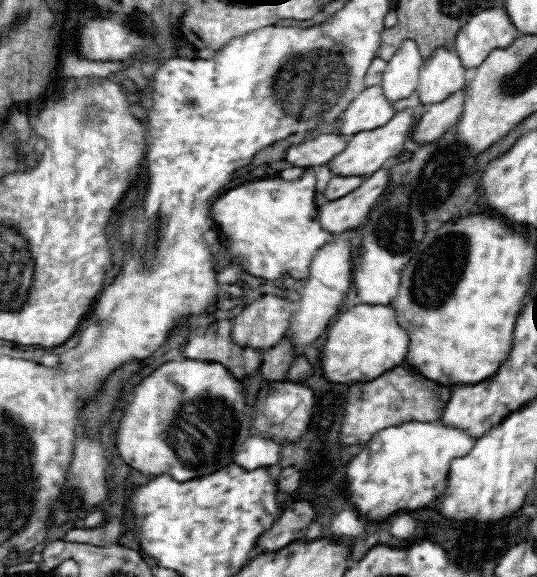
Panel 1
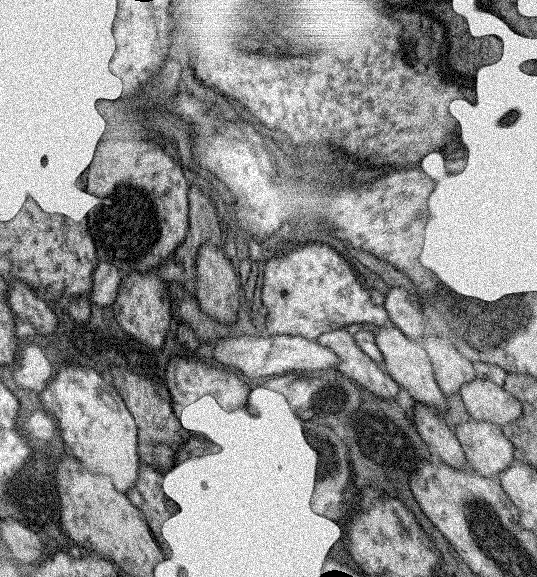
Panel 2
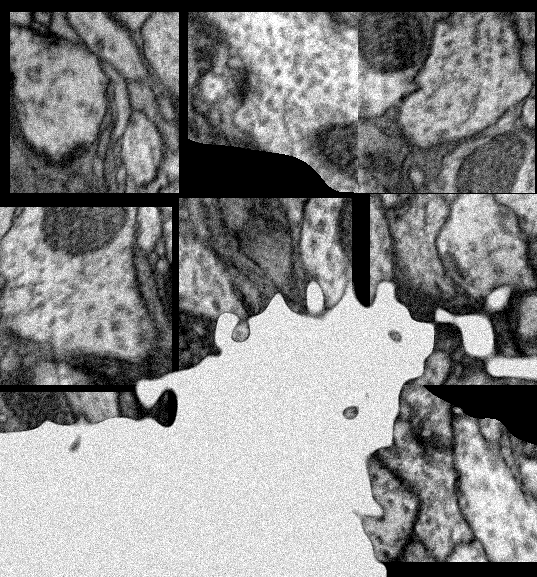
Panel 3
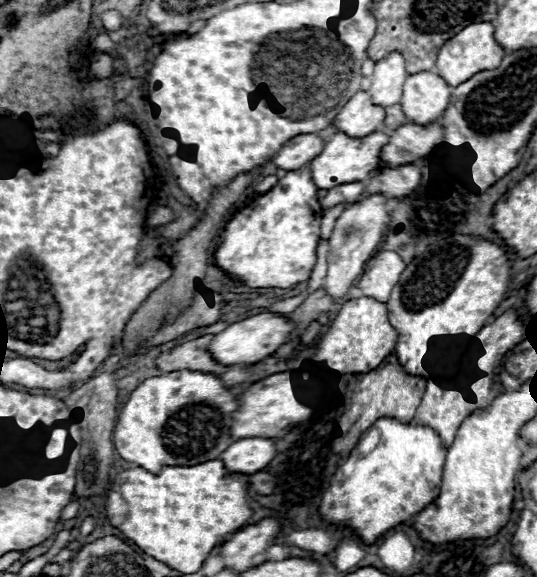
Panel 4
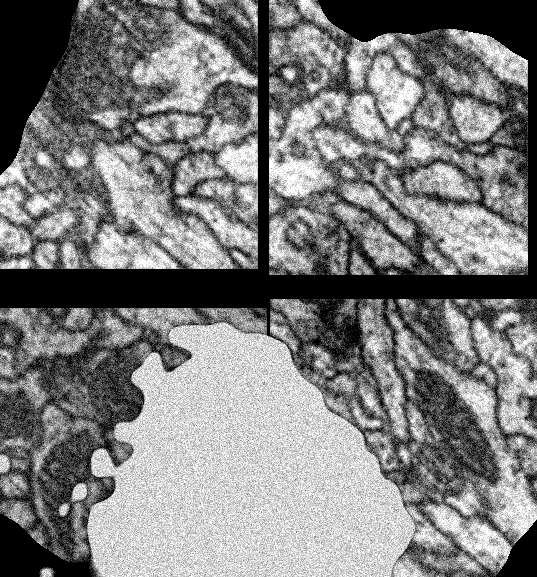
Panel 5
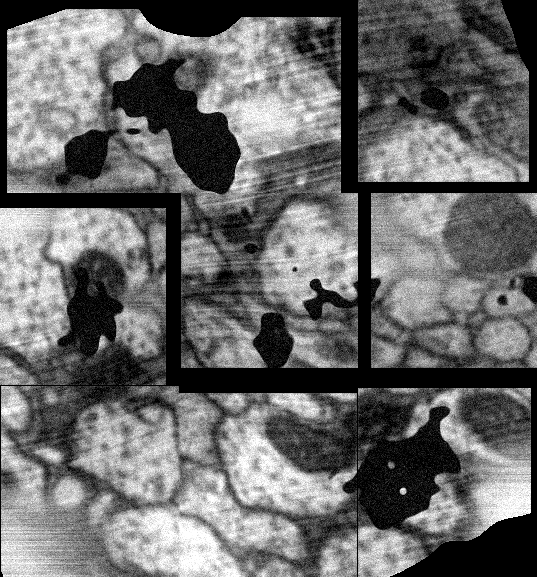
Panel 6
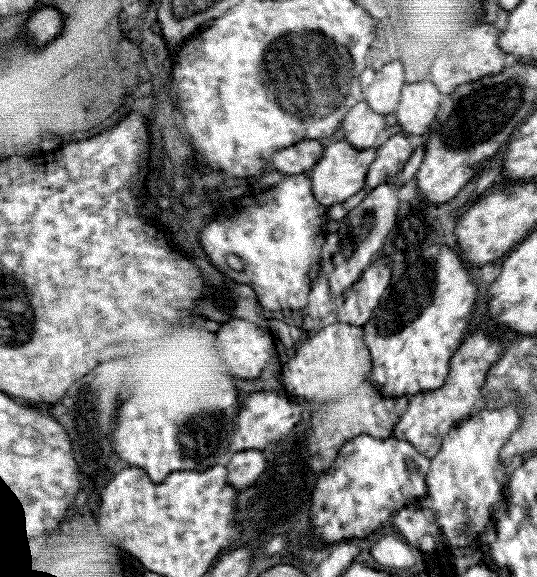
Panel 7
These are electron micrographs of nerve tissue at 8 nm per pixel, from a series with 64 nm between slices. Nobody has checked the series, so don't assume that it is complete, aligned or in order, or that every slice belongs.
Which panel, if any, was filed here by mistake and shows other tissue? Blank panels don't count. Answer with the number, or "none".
5

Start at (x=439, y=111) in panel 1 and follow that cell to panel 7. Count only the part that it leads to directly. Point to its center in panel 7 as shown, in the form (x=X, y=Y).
(x=393, y=159)

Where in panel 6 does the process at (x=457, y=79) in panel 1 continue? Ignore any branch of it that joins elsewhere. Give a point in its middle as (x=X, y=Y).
(x=505, y=339)

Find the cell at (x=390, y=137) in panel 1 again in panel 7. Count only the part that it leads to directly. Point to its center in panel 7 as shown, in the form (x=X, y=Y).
(x=343, y=172)

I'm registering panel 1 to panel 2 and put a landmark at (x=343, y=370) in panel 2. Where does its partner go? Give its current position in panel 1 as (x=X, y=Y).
(x=366, y=218)

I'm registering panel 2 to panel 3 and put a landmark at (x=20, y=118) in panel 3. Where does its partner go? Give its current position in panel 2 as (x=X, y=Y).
(x=334, y=258)

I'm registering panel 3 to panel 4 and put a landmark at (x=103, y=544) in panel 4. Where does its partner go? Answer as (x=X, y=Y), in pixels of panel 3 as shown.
(x=445, y=174)

